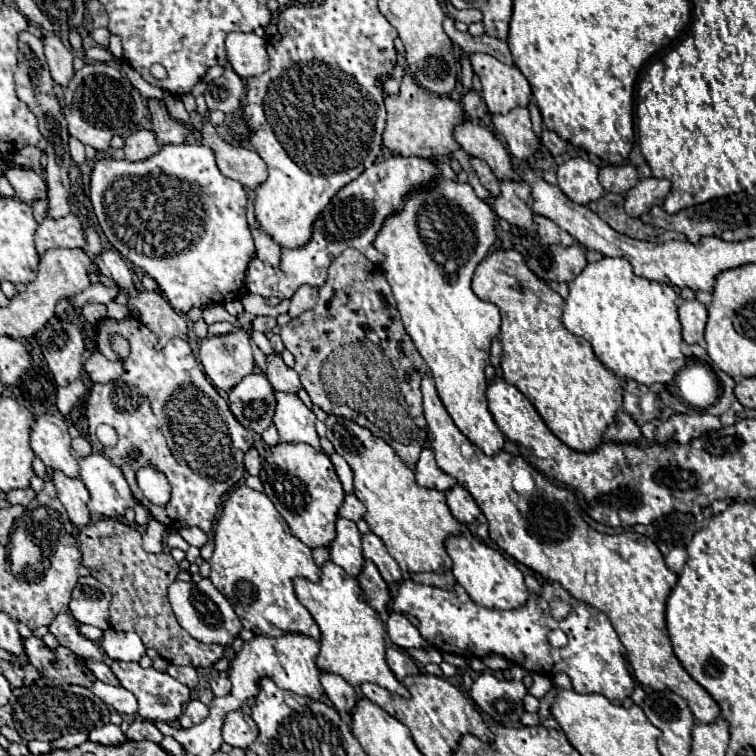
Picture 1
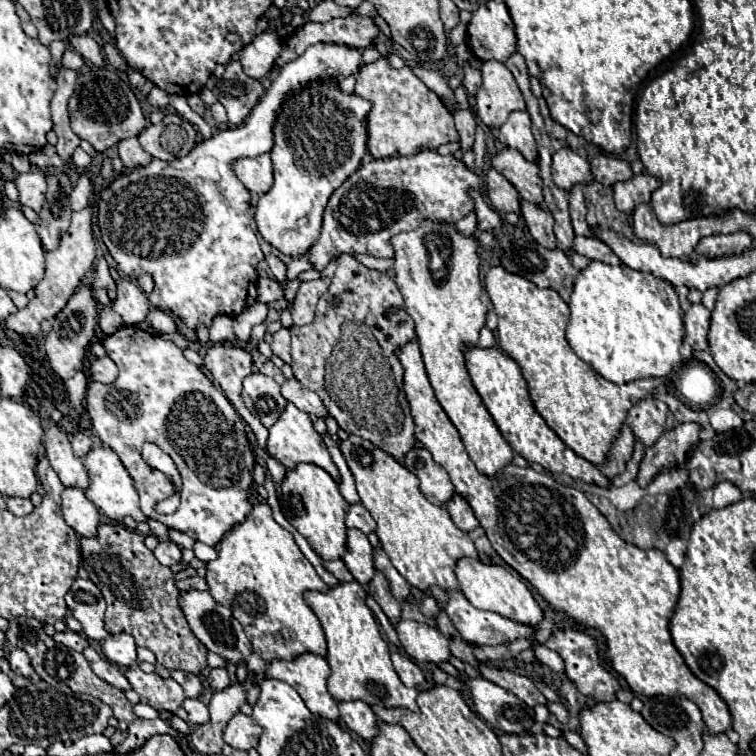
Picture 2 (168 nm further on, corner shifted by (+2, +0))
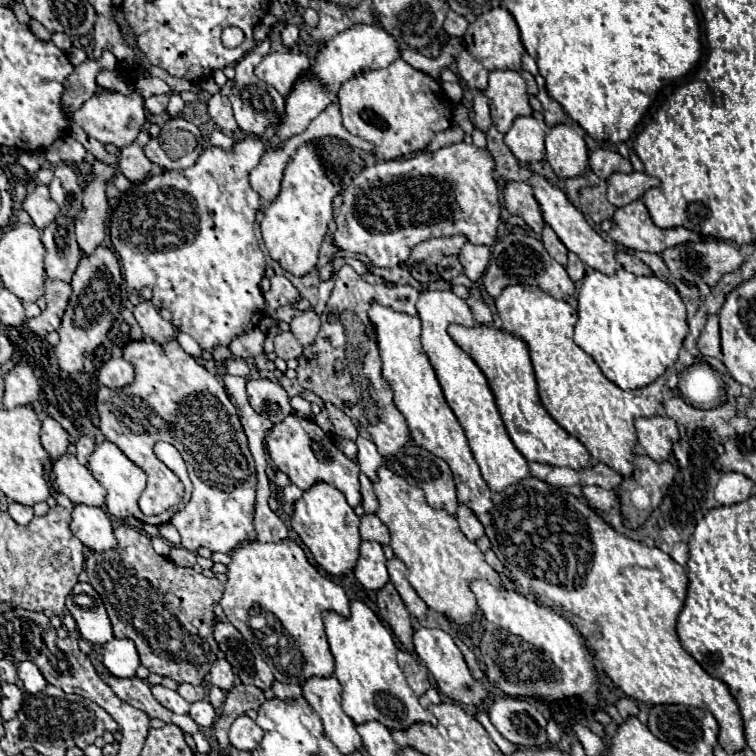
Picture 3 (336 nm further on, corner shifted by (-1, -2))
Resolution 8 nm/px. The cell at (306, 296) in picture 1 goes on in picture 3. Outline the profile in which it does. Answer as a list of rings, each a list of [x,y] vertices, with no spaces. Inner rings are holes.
[[[310,308],[290,322],[290,330],[302,346],[308,346],[308,344],[312,344],[312,340],[316,338],[316,334],[320,330],[320,316]]]

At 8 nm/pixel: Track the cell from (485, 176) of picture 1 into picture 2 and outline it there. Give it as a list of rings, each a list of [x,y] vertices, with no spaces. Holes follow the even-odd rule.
[[[489,168],[487,170],[485,188],[487,188],[487,196],[489,196],[489,200],[491,200],[491,204],[493,204],[493,208],[497,212],[503,212],[503,214],[507,214],[507,212],[521,214],[521,198],[519,198],[519,192],[495,168]]]

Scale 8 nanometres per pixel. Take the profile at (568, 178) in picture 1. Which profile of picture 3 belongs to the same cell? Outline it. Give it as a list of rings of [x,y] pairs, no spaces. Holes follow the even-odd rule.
[[[558,124],[546,134],[546,152],[546,160],[560,180],[576,178],[588,168],[586,142],[566,124]]]

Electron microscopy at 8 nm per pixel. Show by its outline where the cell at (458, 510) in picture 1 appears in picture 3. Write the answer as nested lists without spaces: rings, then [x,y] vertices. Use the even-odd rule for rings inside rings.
[[[464,504],[458,506],[456,520],[458,520],[460,530],[464,532],[464,536],[466,536],[468,540],[474,542],[474,540],[478,540],[480,536],[484,536],[484,526],[480,524],[480,520],[474,516],[474,512],[472,512],[468,506],[464,506]]]

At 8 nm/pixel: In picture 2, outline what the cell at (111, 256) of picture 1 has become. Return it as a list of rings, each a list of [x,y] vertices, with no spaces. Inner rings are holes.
[[[125,276],[117,278],[117,300],[113,304],[113,310],[125,320],[125,324],[139,324],[149,314],[149,300],[143,294],[143,290]]]

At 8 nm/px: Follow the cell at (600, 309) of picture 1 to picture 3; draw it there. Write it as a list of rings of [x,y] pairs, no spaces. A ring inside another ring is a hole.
[[[620,268],[614,276],[592,272],[582,280],[578,294],[578,322],[574,330],[574,342],[594,358],[602,374],[622,390],[634,390],[648,386],[666,372],[676,360],[682,340],[688,334],[686,306],[680,300],[674,286],[656,276],[636,276]]]

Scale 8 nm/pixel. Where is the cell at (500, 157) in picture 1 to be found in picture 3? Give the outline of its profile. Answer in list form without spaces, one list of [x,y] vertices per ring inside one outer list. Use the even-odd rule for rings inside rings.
[[[536,172],[528,178],[528,186],[534,192],[534,198],[536,198],[538,206],[540,206],[540,214],[542,214],[544,222],[556,232],[556,236],[562,240],[562,244],[570,252],[574,252],[586,266],[590,266],[590,268],[594,268],[598,272],[604,272],[604,274],[614,274],[620,268],[616,264],[616,260],[614,260],[614,254],[616,254],[614,244],[606,242],[592,226],[588,226],[588,222],[584,220],[584,216],[568,202],[566,194],[560,188],[552,186],[542,174],[536,174]]]

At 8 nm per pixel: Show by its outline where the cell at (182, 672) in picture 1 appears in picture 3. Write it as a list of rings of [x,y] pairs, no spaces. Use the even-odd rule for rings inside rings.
[[[180,684],[178,694],[182,698],[186,698],[188,702],[198,702],[198,700],[204,700],[206,698],[204,686],[194,686],[194,684]]]

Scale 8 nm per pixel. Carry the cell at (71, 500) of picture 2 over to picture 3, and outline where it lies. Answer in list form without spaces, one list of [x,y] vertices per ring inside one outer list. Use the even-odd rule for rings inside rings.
[[[76,504],[72,510],[70,522],[72,534],[90,550],[102,552],[116,546],[116,538],[112,534],[112,522],[106,512],[98,506]]]

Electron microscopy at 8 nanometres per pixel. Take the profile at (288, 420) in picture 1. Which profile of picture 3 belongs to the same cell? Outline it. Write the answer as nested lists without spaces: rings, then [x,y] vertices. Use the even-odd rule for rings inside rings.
[[[288,414],[280,424],[274,424],[266,436],[266,450],[270,462],[276,470],[284,472],[298,488],[306,490],[314,482],[322,480],[336,486],[354,508],[360,504],[360,484],[358,484],[358,464],[348,460],[334,444],[330,434],[324,434],[320,426],[308,418]]]

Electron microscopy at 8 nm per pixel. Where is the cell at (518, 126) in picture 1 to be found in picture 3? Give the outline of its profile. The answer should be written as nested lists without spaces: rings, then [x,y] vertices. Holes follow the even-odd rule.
[[[522,116],[514,120],[510,132],[504,136],[504,142],[520,164],[536,164],[546,156],[546,130],[548,126],[542,120],[536,120],[534,116]]]

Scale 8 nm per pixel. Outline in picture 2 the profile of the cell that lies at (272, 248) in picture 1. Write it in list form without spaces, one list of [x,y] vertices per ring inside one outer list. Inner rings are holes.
[[[269,256],[269,258],[265,258],[267,260],[267,264],[269,264],[269,278],[271,280],[275,280],[275,282],[279,282],[283,288],[287,288],[287,268],[285,268],[285,264],[277,258],[277,256]]]

